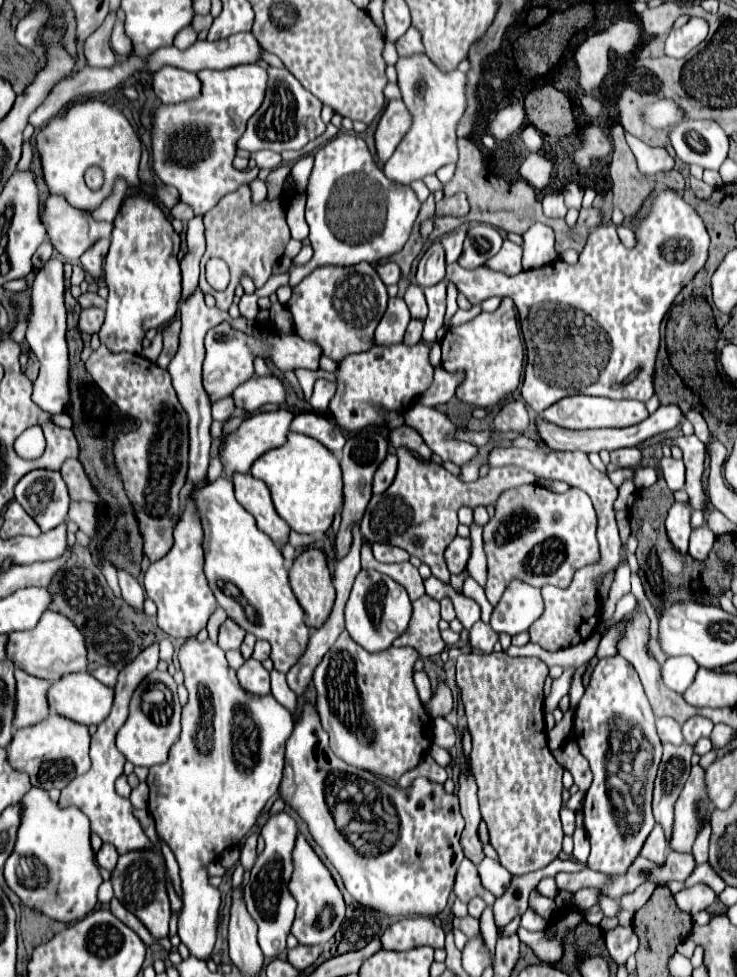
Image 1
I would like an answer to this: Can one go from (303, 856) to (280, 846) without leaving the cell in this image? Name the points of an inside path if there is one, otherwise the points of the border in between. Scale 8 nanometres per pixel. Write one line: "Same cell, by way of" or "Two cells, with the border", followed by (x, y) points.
Two cells, with the border (291, 933), (297, 902), (288, 890), (288, 884), (292, 879), (294, 869), (293, 851), (299, 833)

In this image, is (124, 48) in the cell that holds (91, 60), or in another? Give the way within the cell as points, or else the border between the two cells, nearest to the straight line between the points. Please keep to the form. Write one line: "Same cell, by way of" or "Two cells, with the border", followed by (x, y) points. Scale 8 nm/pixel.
Two cells, with the border (117, 18), (111, 35), (111, 46), (115, 52), (115, 55), (119, 57)

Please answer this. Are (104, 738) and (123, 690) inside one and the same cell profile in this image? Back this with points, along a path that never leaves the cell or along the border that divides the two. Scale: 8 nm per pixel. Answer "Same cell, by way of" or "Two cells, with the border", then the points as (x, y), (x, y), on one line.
Same cell, by way of (120, 715)

